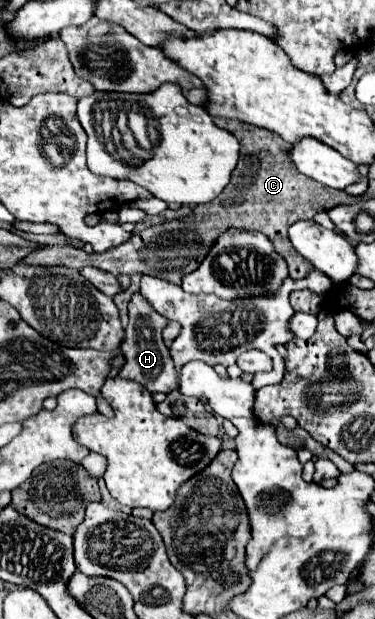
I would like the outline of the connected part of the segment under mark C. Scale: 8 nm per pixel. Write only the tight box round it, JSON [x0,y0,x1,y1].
[19,119,355,285]

